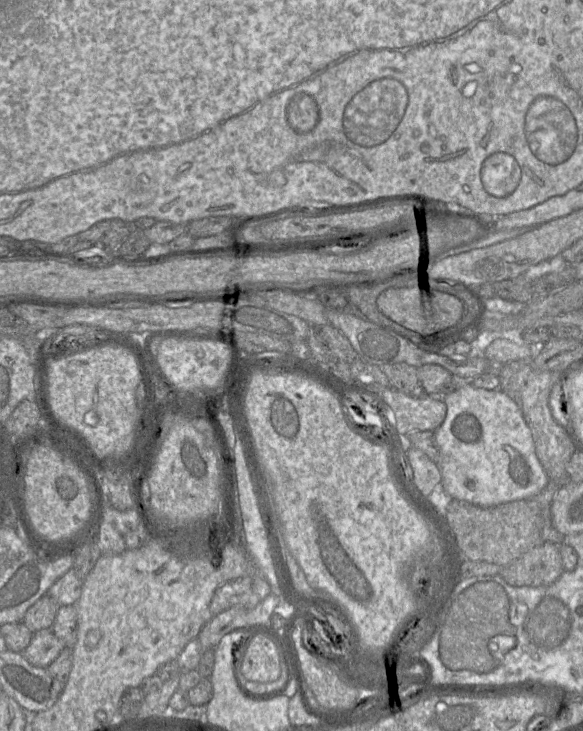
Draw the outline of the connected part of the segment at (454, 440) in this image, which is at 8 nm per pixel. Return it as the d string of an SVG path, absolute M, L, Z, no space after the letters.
M466 383L442 399L447 407L446 416L433 434L439 451L442 487L450 498L490 508L535 497L546 487L549 477L536 455L532 432L518 405L505 392L500 388L488 390Z

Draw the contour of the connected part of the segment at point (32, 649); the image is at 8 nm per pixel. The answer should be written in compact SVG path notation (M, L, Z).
M47 628L33 633L30 644L22 654L32 665L47 668L64 648L64 643L54 634L52 628Z

